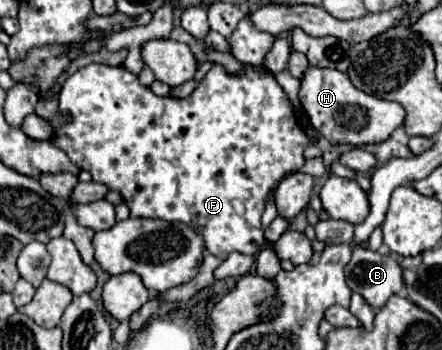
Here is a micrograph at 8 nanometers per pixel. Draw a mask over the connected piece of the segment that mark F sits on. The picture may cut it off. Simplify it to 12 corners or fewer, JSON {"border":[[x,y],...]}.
{"border":[[268,73],[62,85],[52,143],[208,253],[256,255],[308,137]]}

